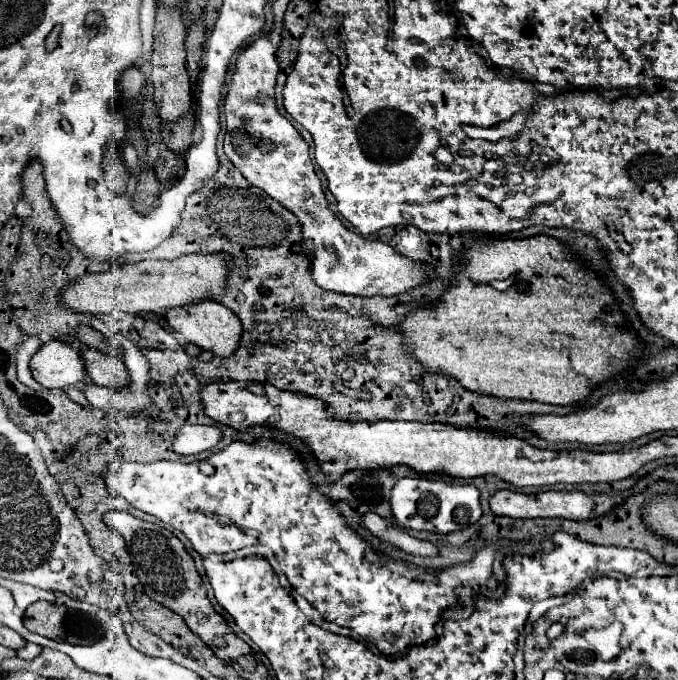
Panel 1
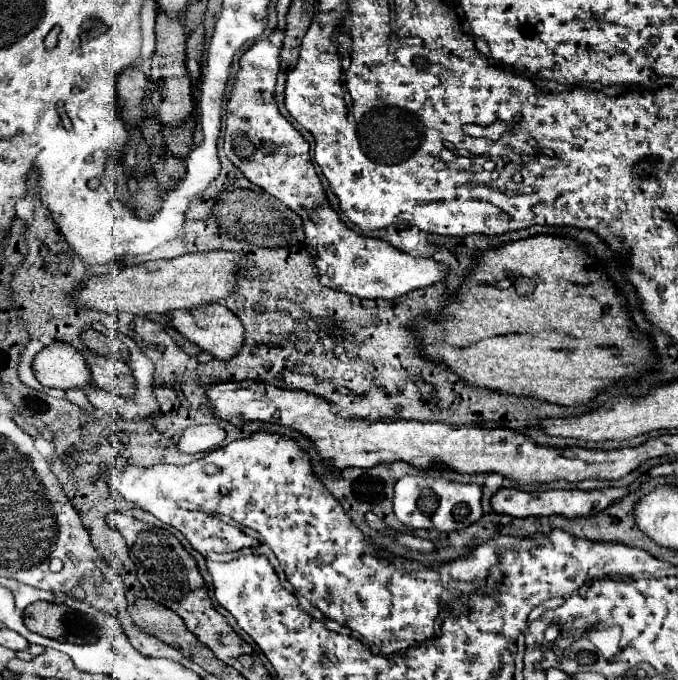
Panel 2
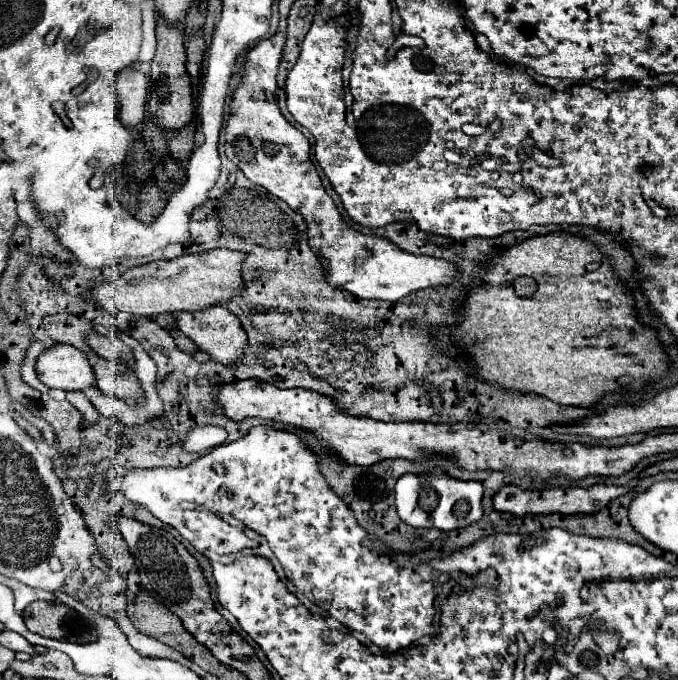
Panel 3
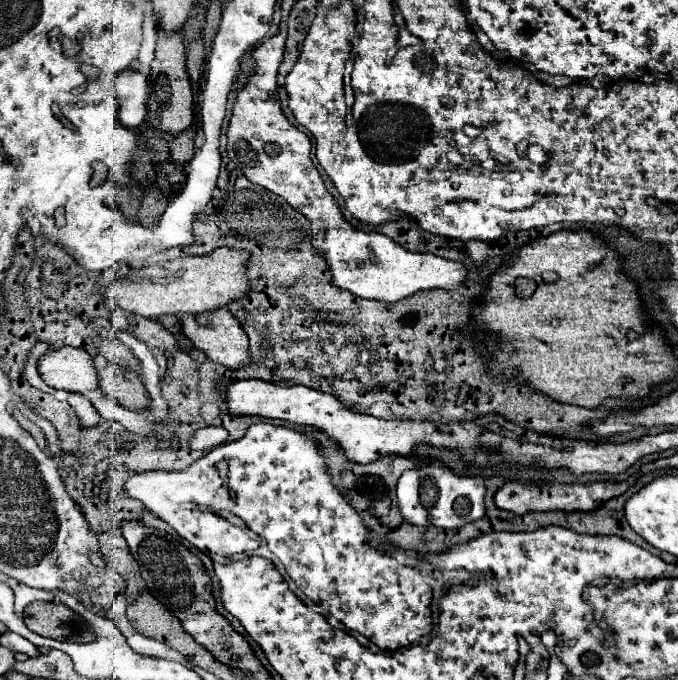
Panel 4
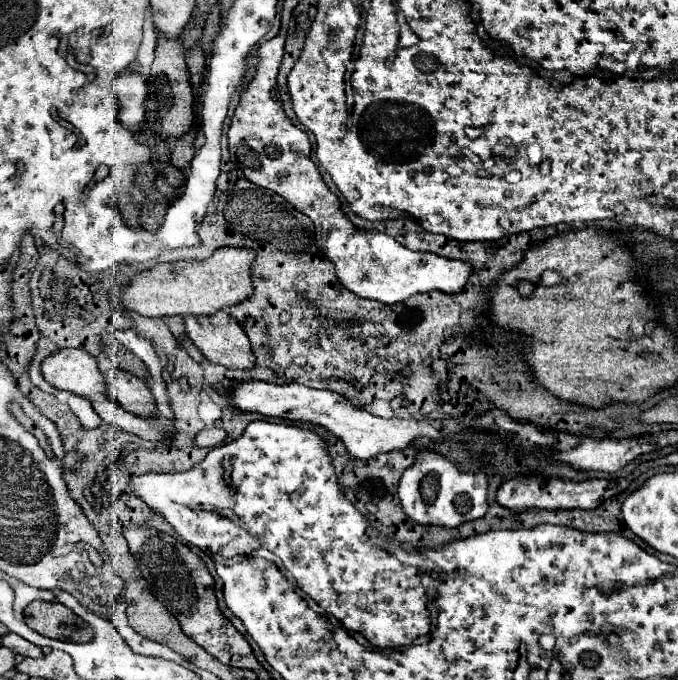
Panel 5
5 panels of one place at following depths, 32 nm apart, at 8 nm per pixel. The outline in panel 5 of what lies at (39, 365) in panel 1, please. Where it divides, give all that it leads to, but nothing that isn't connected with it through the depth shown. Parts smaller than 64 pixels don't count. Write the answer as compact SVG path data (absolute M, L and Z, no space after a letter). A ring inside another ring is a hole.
M64 348L42 362L44 378L58 390L90 398L104 396L104 372L100 372L96 358L86 350Z

